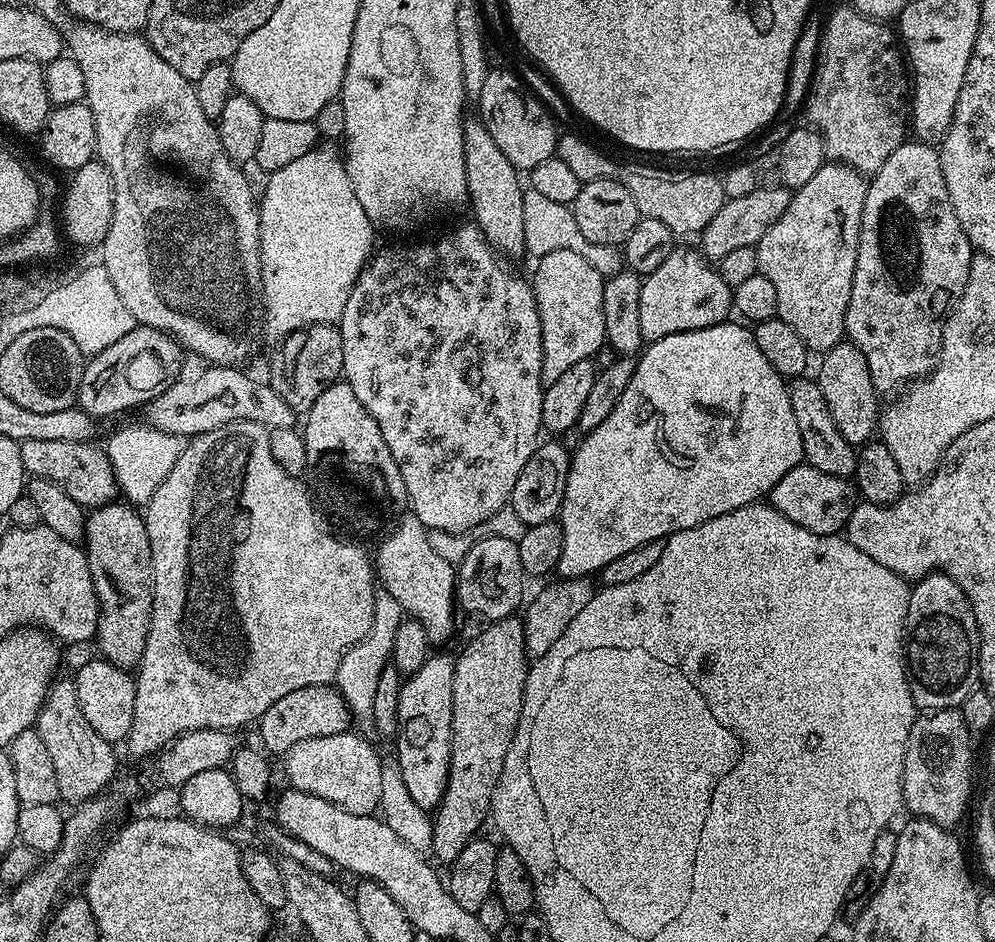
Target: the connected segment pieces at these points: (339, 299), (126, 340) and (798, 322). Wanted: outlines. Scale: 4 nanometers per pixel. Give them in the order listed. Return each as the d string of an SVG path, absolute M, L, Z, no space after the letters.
M317 146L310 150L310 154L302 154L290 162L290 166L282 166L282 170L271 173L267 177L268 185L264 188L264 196L259 197L260 209L260 291L262 293L262 312L268 315L268 328L276 335L276 338L289 336L291 332L298 332L302 328L308 328L311 324L336 324L340 319L342 310L346 310L346 298L350 298L350 290L358 278L358 274L368 263L369 256L374 251L372 235L374 229L370 218L366 218L366 210L362 210L358 198L354 195L354 186L350 186L350 178L346 174L346 166L341 149L336 146Z
M136 325L129 334L123 335L114 342L114 345L108 346L85 363L82 382L79 383L77 405L89 416L98 420L130 408L139 409L181 377L182 358L184 358L183 348L172 336L154 327Z
M826 162L818 174L806 182L806 186L793 191L790 206L786 206L786 214L782 214L782 218L778 218L778 222L774 222L774 226L770 226L770 230L762 234L759 244L755 245L759 275L770 278L778 294L776 316L797 332L809 353L829 352L835 344L845 339L844 323L854 286L862 206L866 202L867 189L868 180L855 168L848 164Z

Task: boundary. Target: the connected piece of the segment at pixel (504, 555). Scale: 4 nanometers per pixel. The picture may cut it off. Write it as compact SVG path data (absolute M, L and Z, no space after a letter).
M484 534L474 541L456 568L456 599L463 611L465 608L468 612L481 612L485 621L505 620L525 603L524 583L526 577L518 554L518 543Z

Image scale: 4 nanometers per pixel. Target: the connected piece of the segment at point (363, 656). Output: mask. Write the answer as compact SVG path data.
M377 591L374 602L374 622L370 630L342 658L338 666L334 684L342 694L349 712L357 721L371 721L374 710L374 694L378 691L378 678L382 678L382 670L392 659L394 634L398 634L398 626L406 618L406 613L389 592Z

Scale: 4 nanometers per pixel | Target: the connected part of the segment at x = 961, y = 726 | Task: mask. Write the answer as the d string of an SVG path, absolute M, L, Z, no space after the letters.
M954 708L929 711L913 722L902 774L902 804L912 811L913 817L947 829L963 818L972 796L972 740L973 733L968 731L960 711Z

